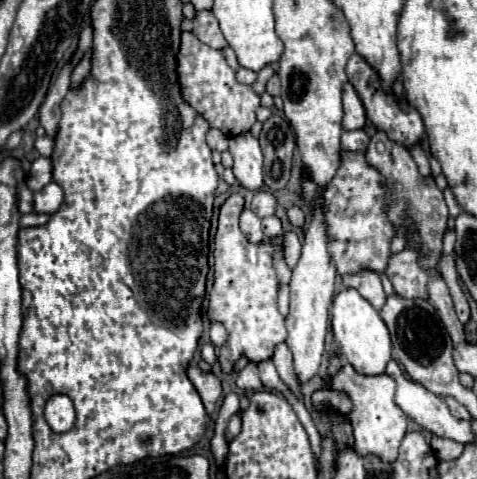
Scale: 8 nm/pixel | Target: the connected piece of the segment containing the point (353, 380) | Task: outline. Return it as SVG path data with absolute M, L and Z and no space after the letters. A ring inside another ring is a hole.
M345 362L339 374L331 378L331 386L337 390L343 390L349 394L353 400L353 412L349 414L351 424L353 424L353 434L355 434L355 452L359 456L375 454L385 462L397 460L397 450L399 444L407 432L407 416L403 410L393 402L395 396L395 380L387 374L379 376L363 376L355 372L355 368Z

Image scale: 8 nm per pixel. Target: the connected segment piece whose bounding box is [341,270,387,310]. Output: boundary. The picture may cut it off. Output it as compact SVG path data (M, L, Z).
M361 270L361 272L355 272L355 274L345 274L345 276L341 276L341 280L343 280L345 286L355 288L365 300L369 300L373 308L381 310L381 306L385 304L387 296L385 296L381 280L375 272Z

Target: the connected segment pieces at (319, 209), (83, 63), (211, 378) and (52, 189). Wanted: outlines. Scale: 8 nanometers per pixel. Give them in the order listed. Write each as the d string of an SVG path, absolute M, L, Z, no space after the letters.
M315 198L311 202L311 224L305 232L303 240L303 250L297 266L293 268L293 278L289 282L291 286L291 302L289 302L289 314L285 318L287 324L287 346L293 354L293 368L297 374L299 384L309 382L315 374L319 374L319 366L323 360L323 342L325 342L325 332L327 332L327 322L329 322L329 308L333 304L335 296L335 278L337 270L333 264L333 258L327 252L327 224L325 224L325 200Z
M87 50L83 54L83 58L77 62L77 66L71 72L71 90L77 88L77 84L81 84L81 80L85 80L85 76L89 76L89 68L91 68L91 50Z
M195 364L187 368L187 374L189 374L189 380L193 382L193 386L199 392L199 396L205 404L205 410L211 414L215 410L219 396L221 396L221 380L211 372L199 370L199 366L195 366Z
M51 182L41 192L33 194L33 212L53 214L53 212L57 212L61 202L63 202L63 190L59 184Z

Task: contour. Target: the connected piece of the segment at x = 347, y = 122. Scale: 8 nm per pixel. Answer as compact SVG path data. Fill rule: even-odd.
M349 82L343 84L343 110L345 110L345 116L343 116L345 130L357 130L357 128L365 126L365 122L367 122L365 106Z

